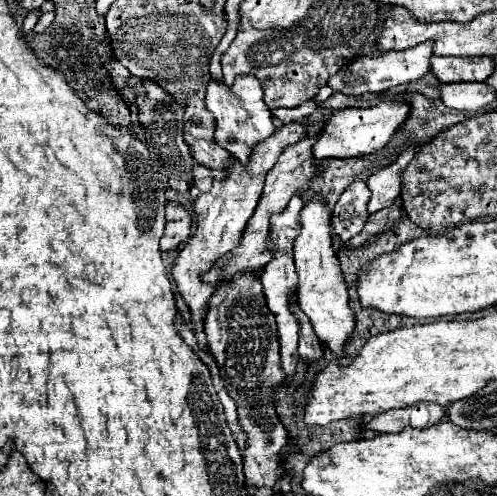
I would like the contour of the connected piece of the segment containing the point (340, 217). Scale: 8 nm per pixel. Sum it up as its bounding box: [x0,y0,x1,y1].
[333,183,371,243]

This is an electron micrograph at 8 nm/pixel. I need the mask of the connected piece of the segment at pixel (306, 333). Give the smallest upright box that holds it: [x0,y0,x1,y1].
[289,293,323,361]

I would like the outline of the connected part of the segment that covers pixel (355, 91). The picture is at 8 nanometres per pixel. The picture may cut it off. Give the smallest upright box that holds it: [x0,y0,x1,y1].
[327,43,433,95]

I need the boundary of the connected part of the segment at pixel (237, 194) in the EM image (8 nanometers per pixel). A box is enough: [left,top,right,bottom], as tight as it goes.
[173,123,305,349]

